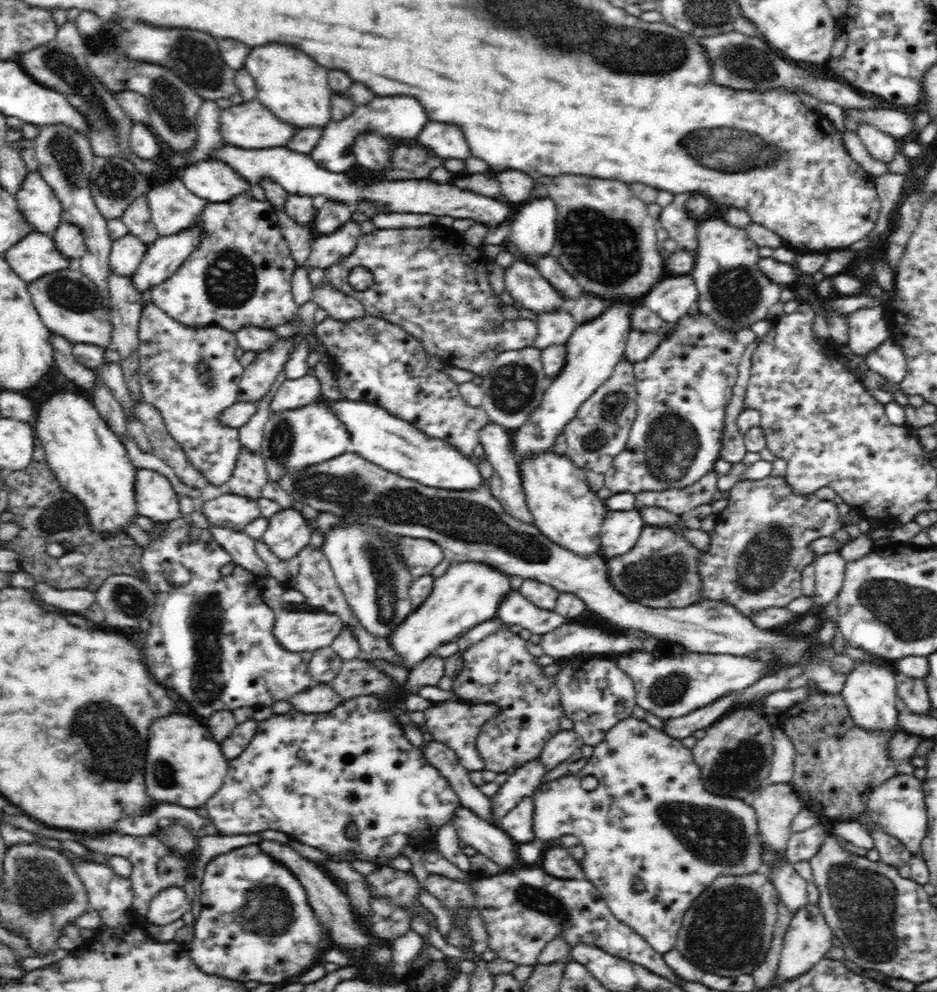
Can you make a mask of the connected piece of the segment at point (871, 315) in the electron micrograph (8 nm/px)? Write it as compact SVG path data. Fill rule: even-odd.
M881 304L851 312L846 318L849 326L847 346L854 354L865 355L887 341Z

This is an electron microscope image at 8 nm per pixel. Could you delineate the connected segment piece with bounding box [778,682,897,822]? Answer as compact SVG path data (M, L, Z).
M810 682L810 688L812 688L810 698L800 700L800 702L798 702L796 706L792 706L792 708L786 708L786 710L782 712L778 723L778 726L790 737L790 741L792 741L792 745L794 745L794 750L796 751L796 756L794 756L794 775L792 775L790 783L802 794L802 799L804 799L806 805L813 811L816 811L822 820L825 819L831 822L856 821L856 816L865 810L870 795L874 790L883 782L886 782L886 780L897 775L895 767L896 761L893 759L892 755L890 755L889 751L889 742L892 740L894 734L896 734L896 731L894 731L894 729L866 729L866 727L858 725L858 723L854 722L843 696L832 696L832 694L820 692L814 682Z

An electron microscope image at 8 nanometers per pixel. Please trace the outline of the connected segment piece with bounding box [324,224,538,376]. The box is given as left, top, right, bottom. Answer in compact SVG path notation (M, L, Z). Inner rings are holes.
M433 224L420 228L375 228L370 233L361 234L350 254L324 270L324 280L336 290L360 301L368 315L386 318L404 327L416 340L420 339L424 343L429 356L438 356L446 361L447 366L457 366L482 376L482 372L493 365L498 354L532 347L538 334L538 328L532 320L504 320L496 306L498 300L488 284L488 261L479 247L470 246L463 238L463 232L452 227ZM356 266L364 266L373 274L373 284L363 292L357 292L348 283L348 275Z

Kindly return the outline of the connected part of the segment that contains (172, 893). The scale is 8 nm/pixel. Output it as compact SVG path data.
M170 886L160 890L154 896L149 904L145 922L156 924L156 926L166 926L178 918L183 918L188 910L191 910L191 907L185 890L179 886Z

